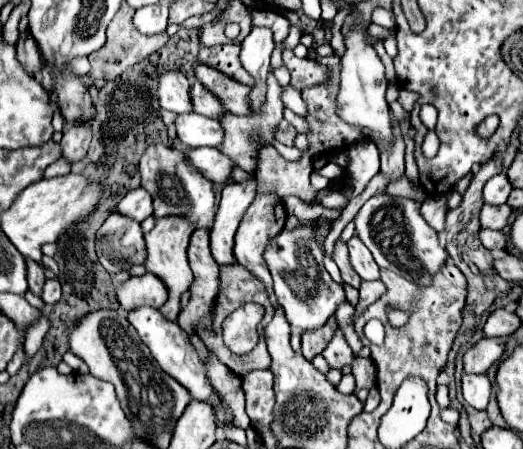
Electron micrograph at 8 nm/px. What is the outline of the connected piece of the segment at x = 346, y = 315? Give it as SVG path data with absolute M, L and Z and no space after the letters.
M348 302L340 304L340 308L336 310L336 322L338 322L338 326L340 326L340 330L342 330L344 338L346 338L346 342L352 346L356 358L360 358L360 350L362 350L364 344L362 344L360 336L358 336L356 330L354 330L352 318L354 318L354 308L352 308Z

